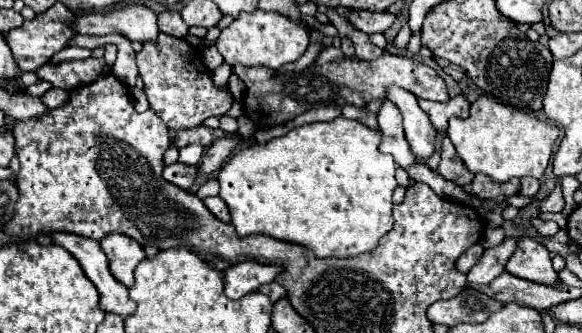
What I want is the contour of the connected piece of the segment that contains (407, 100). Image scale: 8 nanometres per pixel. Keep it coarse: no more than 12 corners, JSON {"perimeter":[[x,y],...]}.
{"perimeter":[[400,87],[386,99],[402,111],[416,163],[436,153],[436,129],[418,99]]}

